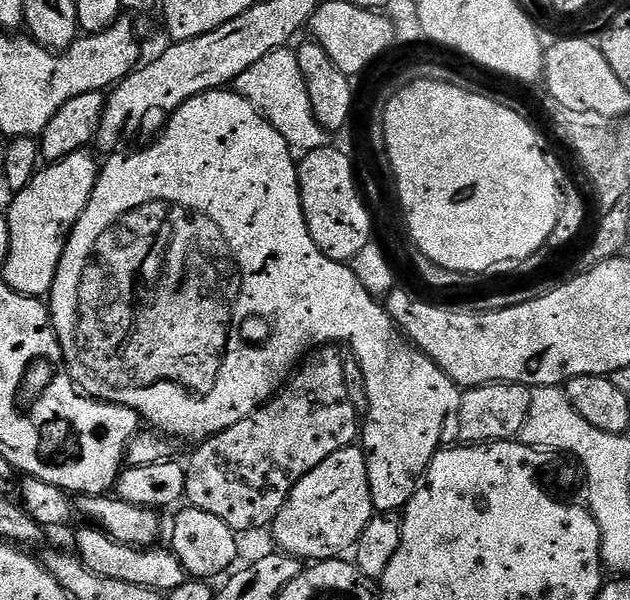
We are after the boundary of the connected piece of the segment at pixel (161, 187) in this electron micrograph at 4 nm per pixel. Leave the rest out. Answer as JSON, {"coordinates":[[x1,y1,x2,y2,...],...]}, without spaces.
{"coordinates":[[212,90,189,98,189,102,182,104,150,146,126,154,115,154,108,160,111,161,99,169,89,206,85,206,77,226,73,226,67,236,65,254,61,254,61,262,49,293,51,324,55,327,63,361,67,363,67,373,75,387,94,400,106,400,109,404,120,404,133,410,146,423,148,420,151,423,148,425,154,431,168,438,202,442,209,436,219,435,229,426,237,426,241,418,252,416,286,385,297,365,312,349,335,346,340,343,338,340,344,340,365,374,369,394,369,411,361,428,361,447,363,455,367,457,369,490,375,512,399,512,406,509,431,459,444,446,454,445,459,440,463,392,458,384,451,381,449,374,445,374,445,370,437,367,396,328,395,320,387,313,386,307,369,290,365,290,365,286,361,286,351,267,317,250,317,242,313,242,309,234,301,206,297,160,285,138,281,138,281,134,277,134,266,118,238,92]]}

